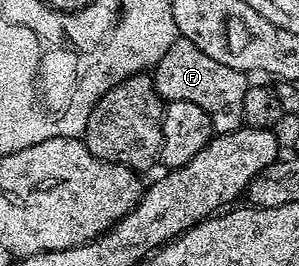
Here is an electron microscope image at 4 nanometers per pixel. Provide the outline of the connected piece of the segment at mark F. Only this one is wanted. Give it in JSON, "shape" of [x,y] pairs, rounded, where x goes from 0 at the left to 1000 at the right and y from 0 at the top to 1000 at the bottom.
{"shape":[[[599,139],[582,154],[582,169],[569,169],[569,184],[555,184],[555,199],[515,256],[522,346],[535,353],[535,368],[552,380],[635,380],[645,395],[662,395],[662,410],[682,414],[689,440],[702,440],[722,508],[763,504],[819,474],[809,380],[823,380],[823,350],[836,323],[829,297],[833,286],[819,271],[769,259],[769,244],[739,244],[729,229],[689,214],[689,199],[662,184],[662,169]]]}

